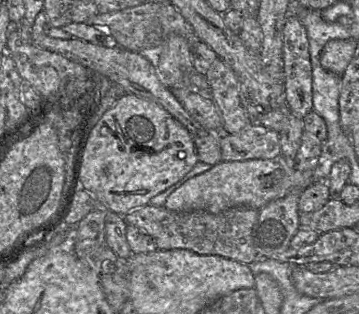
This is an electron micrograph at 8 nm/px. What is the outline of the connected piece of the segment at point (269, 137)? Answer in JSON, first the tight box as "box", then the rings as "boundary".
{"box":[222,123,281,162],"boundary":[[[252,123],[237,134],[222,134],[223,162],[274,159],[281,154],[279,133]]]}

